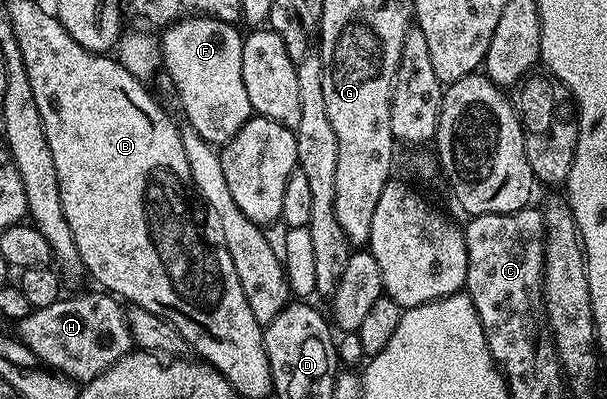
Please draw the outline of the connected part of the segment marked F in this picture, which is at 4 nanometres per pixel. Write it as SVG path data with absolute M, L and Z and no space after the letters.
M190 16L169 24L159 39L162 68L176 87L181 110L188 112L187 127L213 146L230 143L254 114L246 86L242 86L244 36L240 30L211 16Z

